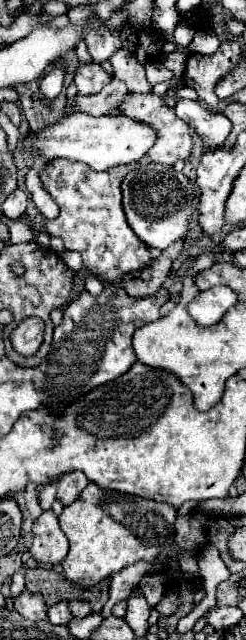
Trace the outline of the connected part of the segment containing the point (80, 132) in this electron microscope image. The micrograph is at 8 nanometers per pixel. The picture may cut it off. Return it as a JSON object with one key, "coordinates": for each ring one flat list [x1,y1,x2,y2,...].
{"coordinates":[[73,113,63,117,59,123,43,129,31,145,35,155,45,155,47,159,71,159,83,161,95,171,105,171,115,165,129,165,139,161,157,141,157,131,153,125,129,119,125,115,105,115,105,117,89,117,87,113]]}

